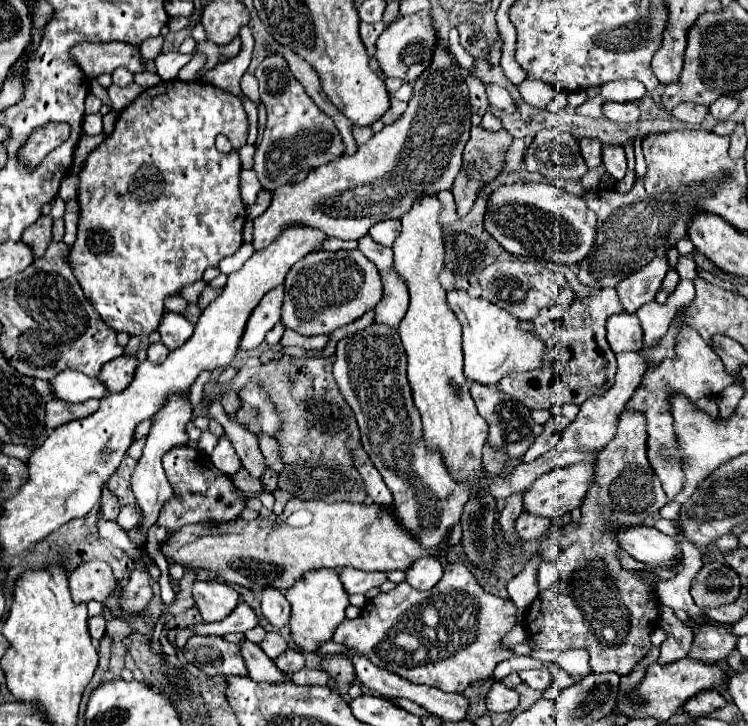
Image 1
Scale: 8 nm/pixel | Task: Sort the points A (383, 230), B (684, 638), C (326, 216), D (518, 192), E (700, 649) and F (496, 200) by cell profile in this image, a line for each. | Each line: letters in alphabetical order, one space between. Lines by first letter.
A
B
C
D F
E

